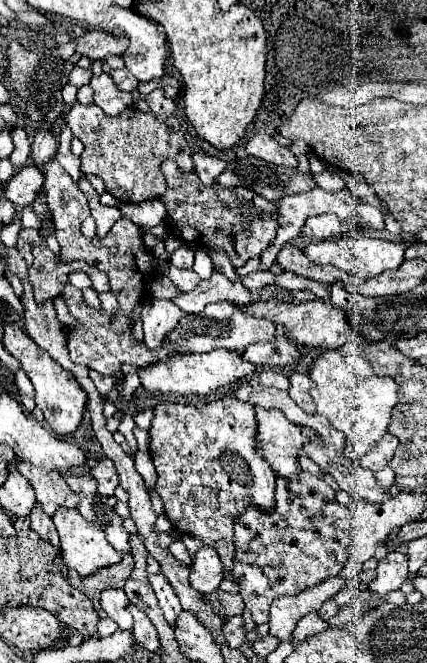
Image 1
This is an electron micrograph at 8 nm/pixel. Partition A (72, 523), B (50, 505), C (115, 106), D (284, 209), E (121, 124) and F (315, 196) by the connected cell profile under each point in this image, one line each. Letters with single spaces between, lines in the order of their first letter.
A
B
C
D F
E

